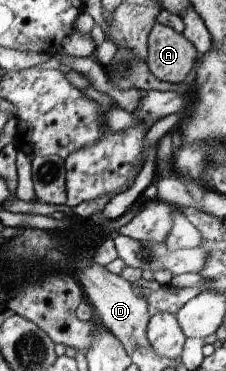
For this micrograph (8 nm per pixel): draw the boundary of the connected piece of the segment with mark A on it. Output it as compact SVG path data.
M154 24L147 38L147 66L152 75L172 85L182 83L200 58L199 51L173 28Z

